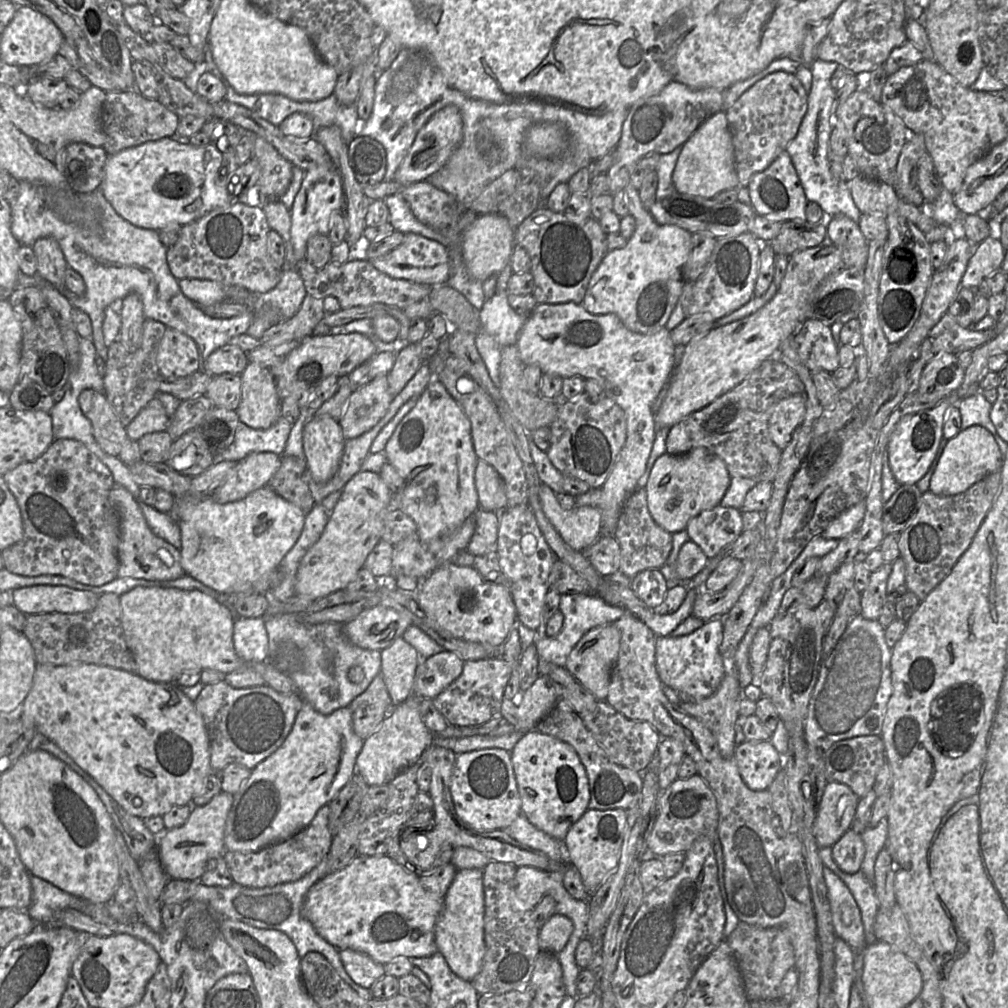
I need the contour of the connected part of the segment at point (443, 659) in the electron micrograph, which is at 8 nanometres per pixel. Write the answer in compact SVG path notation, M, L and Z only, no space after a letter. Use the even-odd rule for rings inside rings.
M447 650L422 659L416 667L413 694L434 699L459 677L464 662L457 654Z

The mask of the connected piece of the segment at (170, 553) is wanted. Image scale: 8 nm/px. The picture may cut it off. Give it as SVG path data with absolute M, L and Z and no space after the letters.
M114 484L108 500L119 517L119 544L117 577L146 580L173 580L184 575L179 549L158 537L148 526L143 512L132 494L123 486Z

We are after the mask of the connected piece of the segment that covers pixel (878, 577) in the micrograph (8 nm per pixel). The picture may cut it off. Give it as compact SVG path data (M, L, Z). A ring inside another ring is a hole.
M883 563L870 574L867 588L861 593L860 615L868 620L878 620L886 603L886 588L892 563Z

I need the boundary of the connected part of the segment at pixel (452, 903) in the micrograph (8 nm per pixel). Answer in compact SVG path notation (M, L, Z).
M478 868L457 870L444 896L443 908L435 924L434 939L438 951L450 969L465 981L471 982L481 970L486 952L484 927L483 870Z

